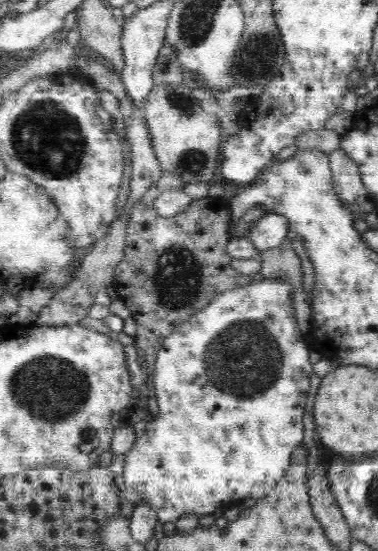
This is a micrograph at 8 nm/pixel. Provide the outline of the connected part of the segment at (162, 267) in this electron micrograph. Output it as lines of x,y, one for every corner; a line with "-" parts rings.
208,196
205,199
193,201
183,213
174,217
160,217
153,206
136,204
132,211
128,221
128,231
126,231
124,258
115,268
112,284
120,301
130,311
131,318
138,324
135,346
148,375
154,373
157,351
172,331
196,315
196,312
208,307
219,293
252,282
249,278
251,275
239,274
232,269
233,259
226,253
225,247
232,237
232,222
230,222
228,209
230,209
228,199
224,197
214,199

